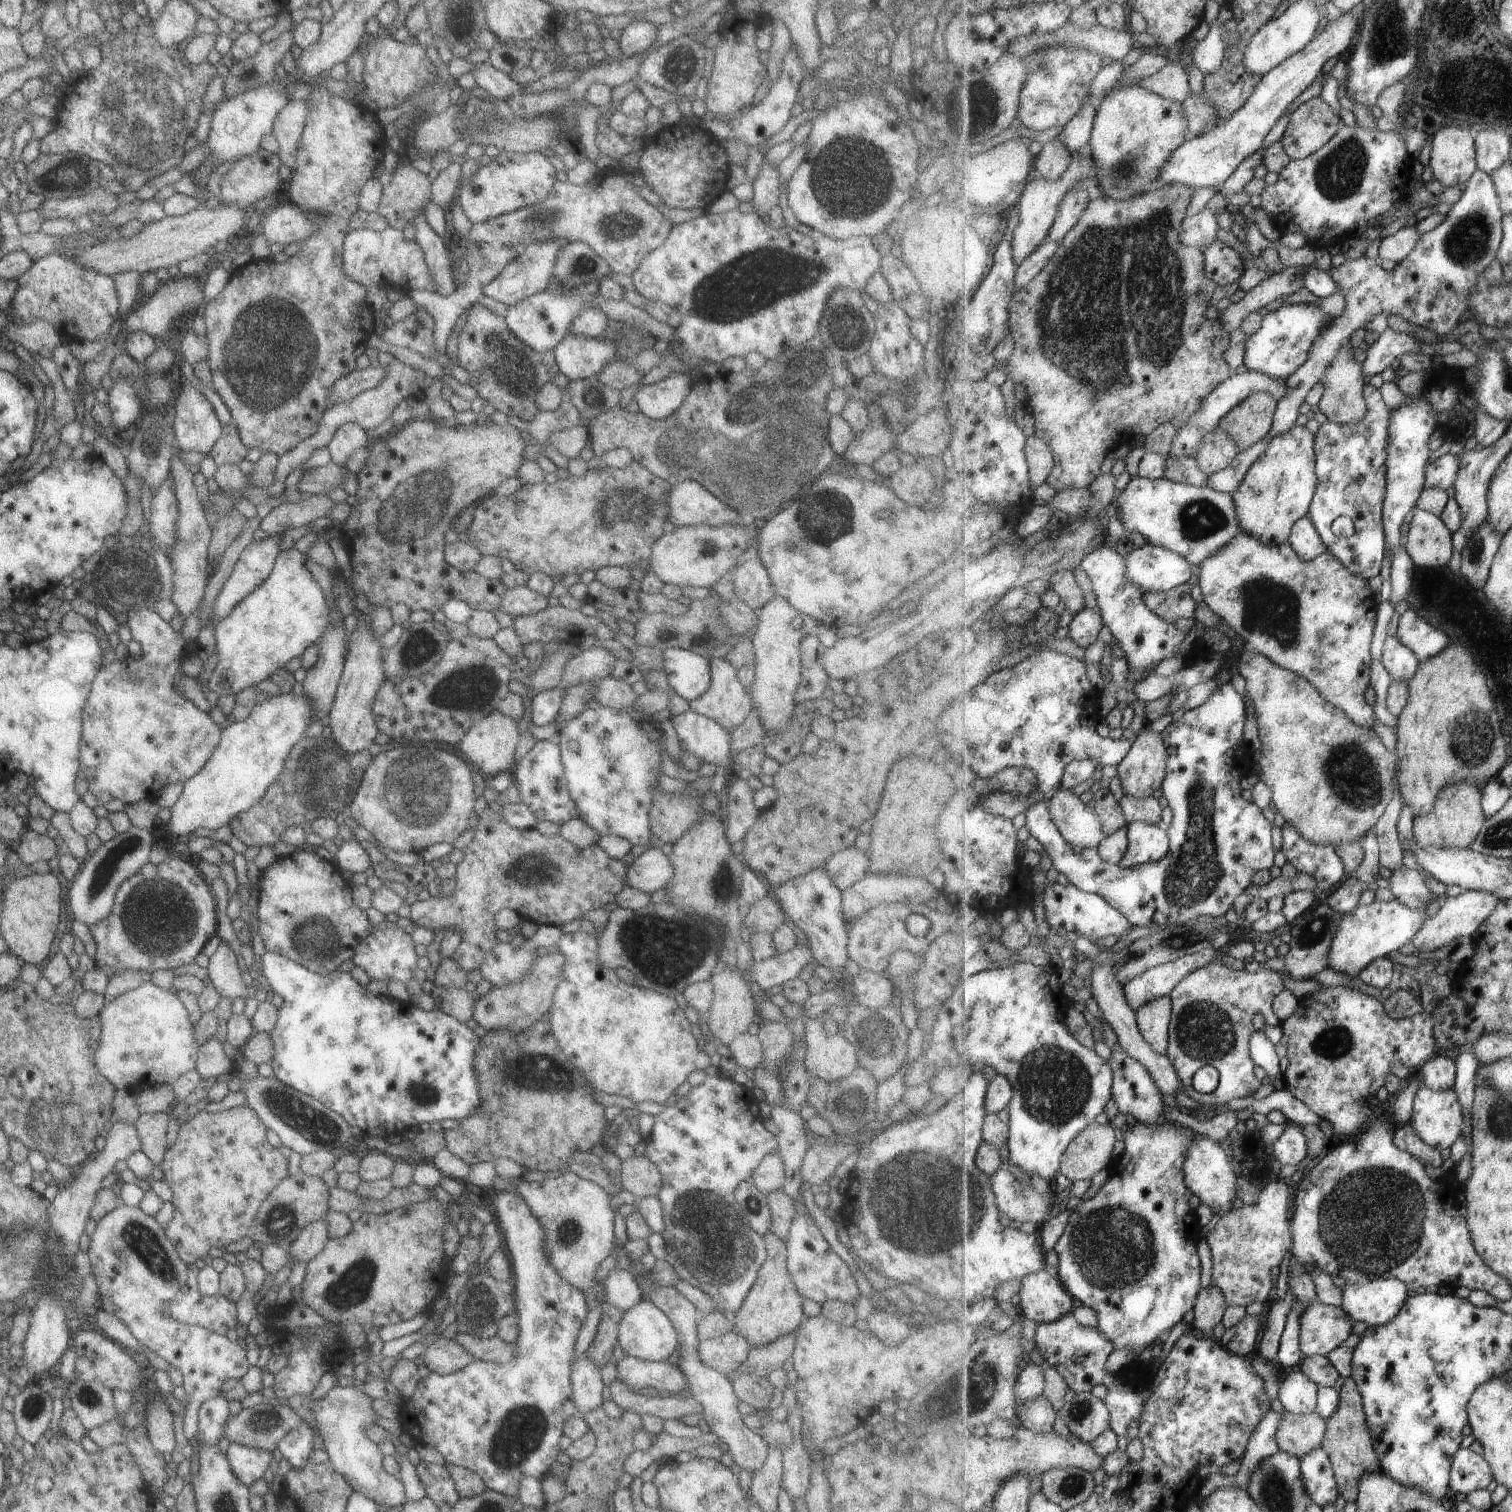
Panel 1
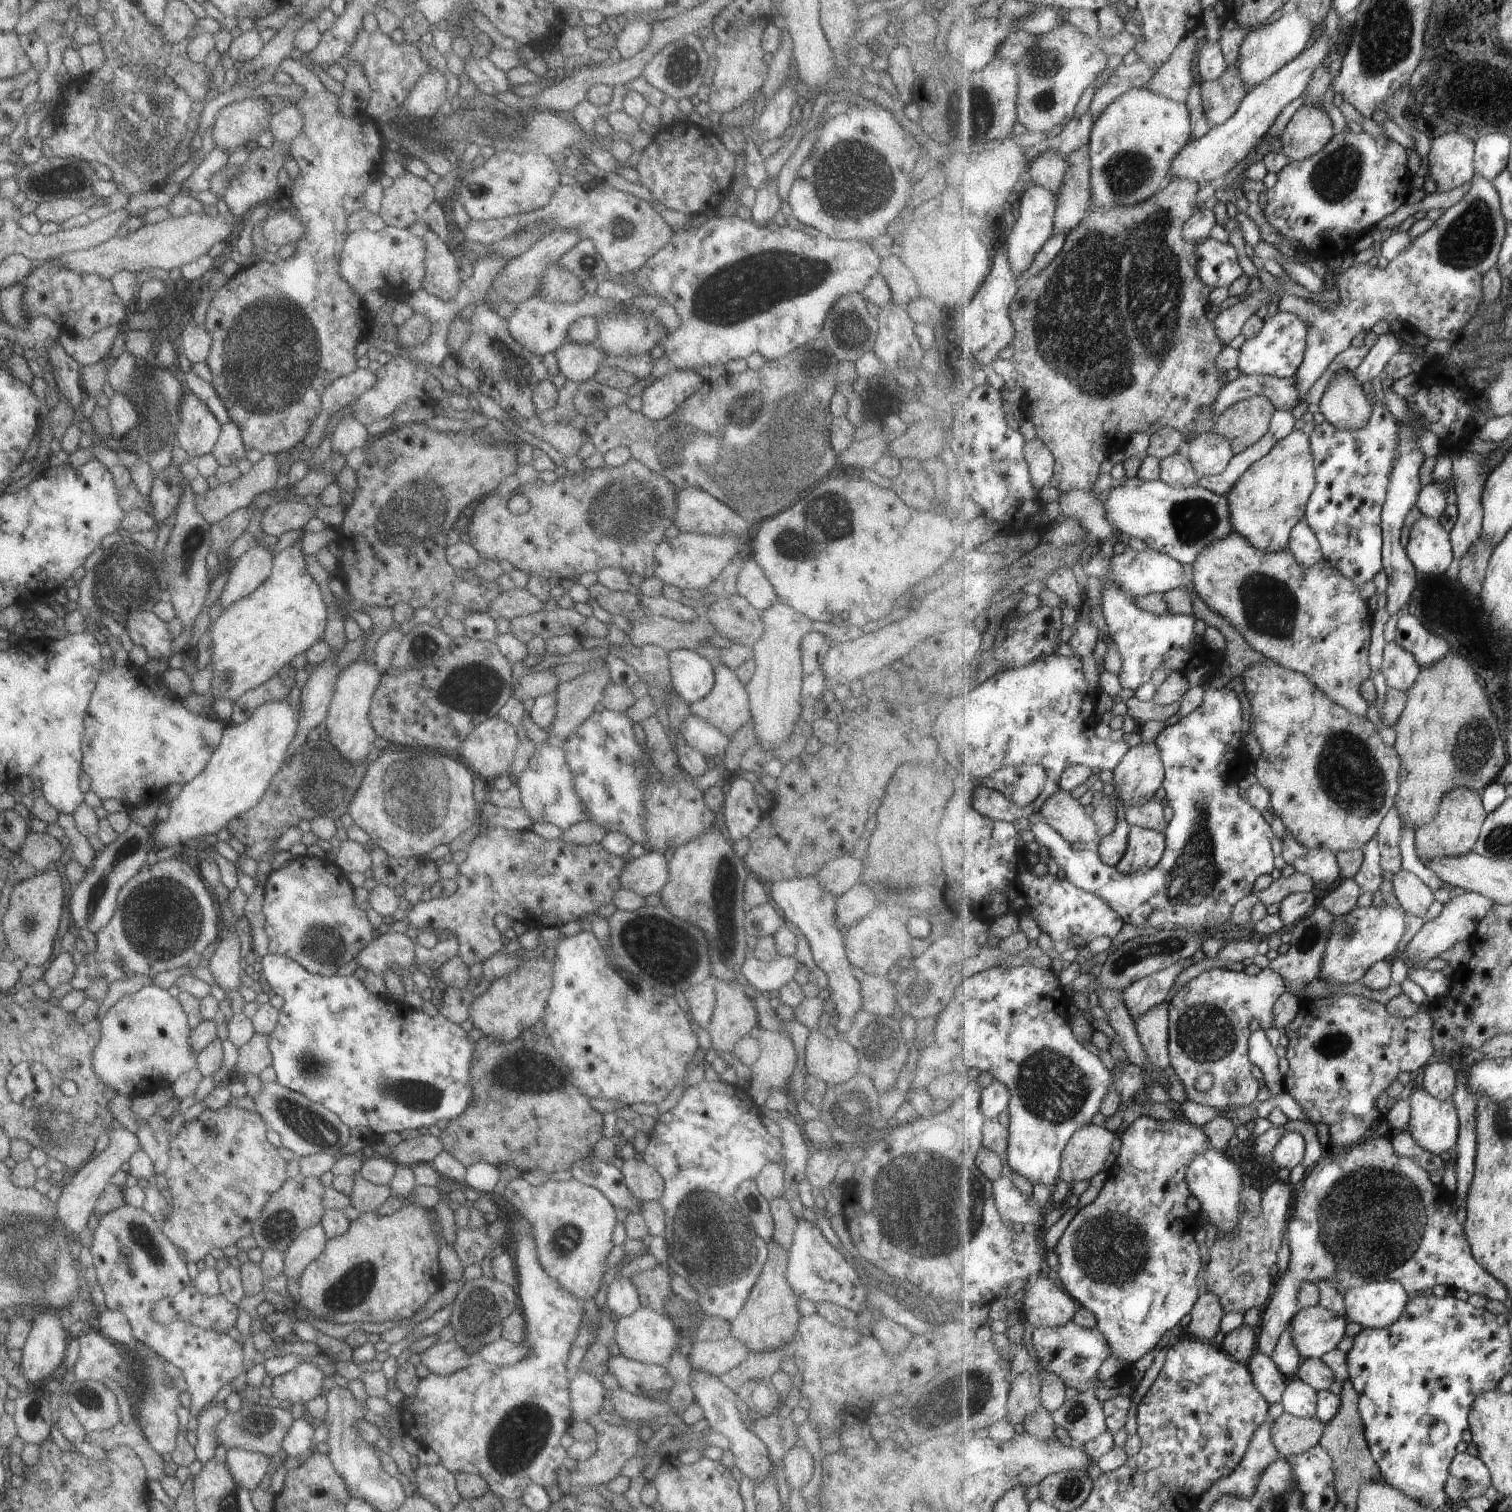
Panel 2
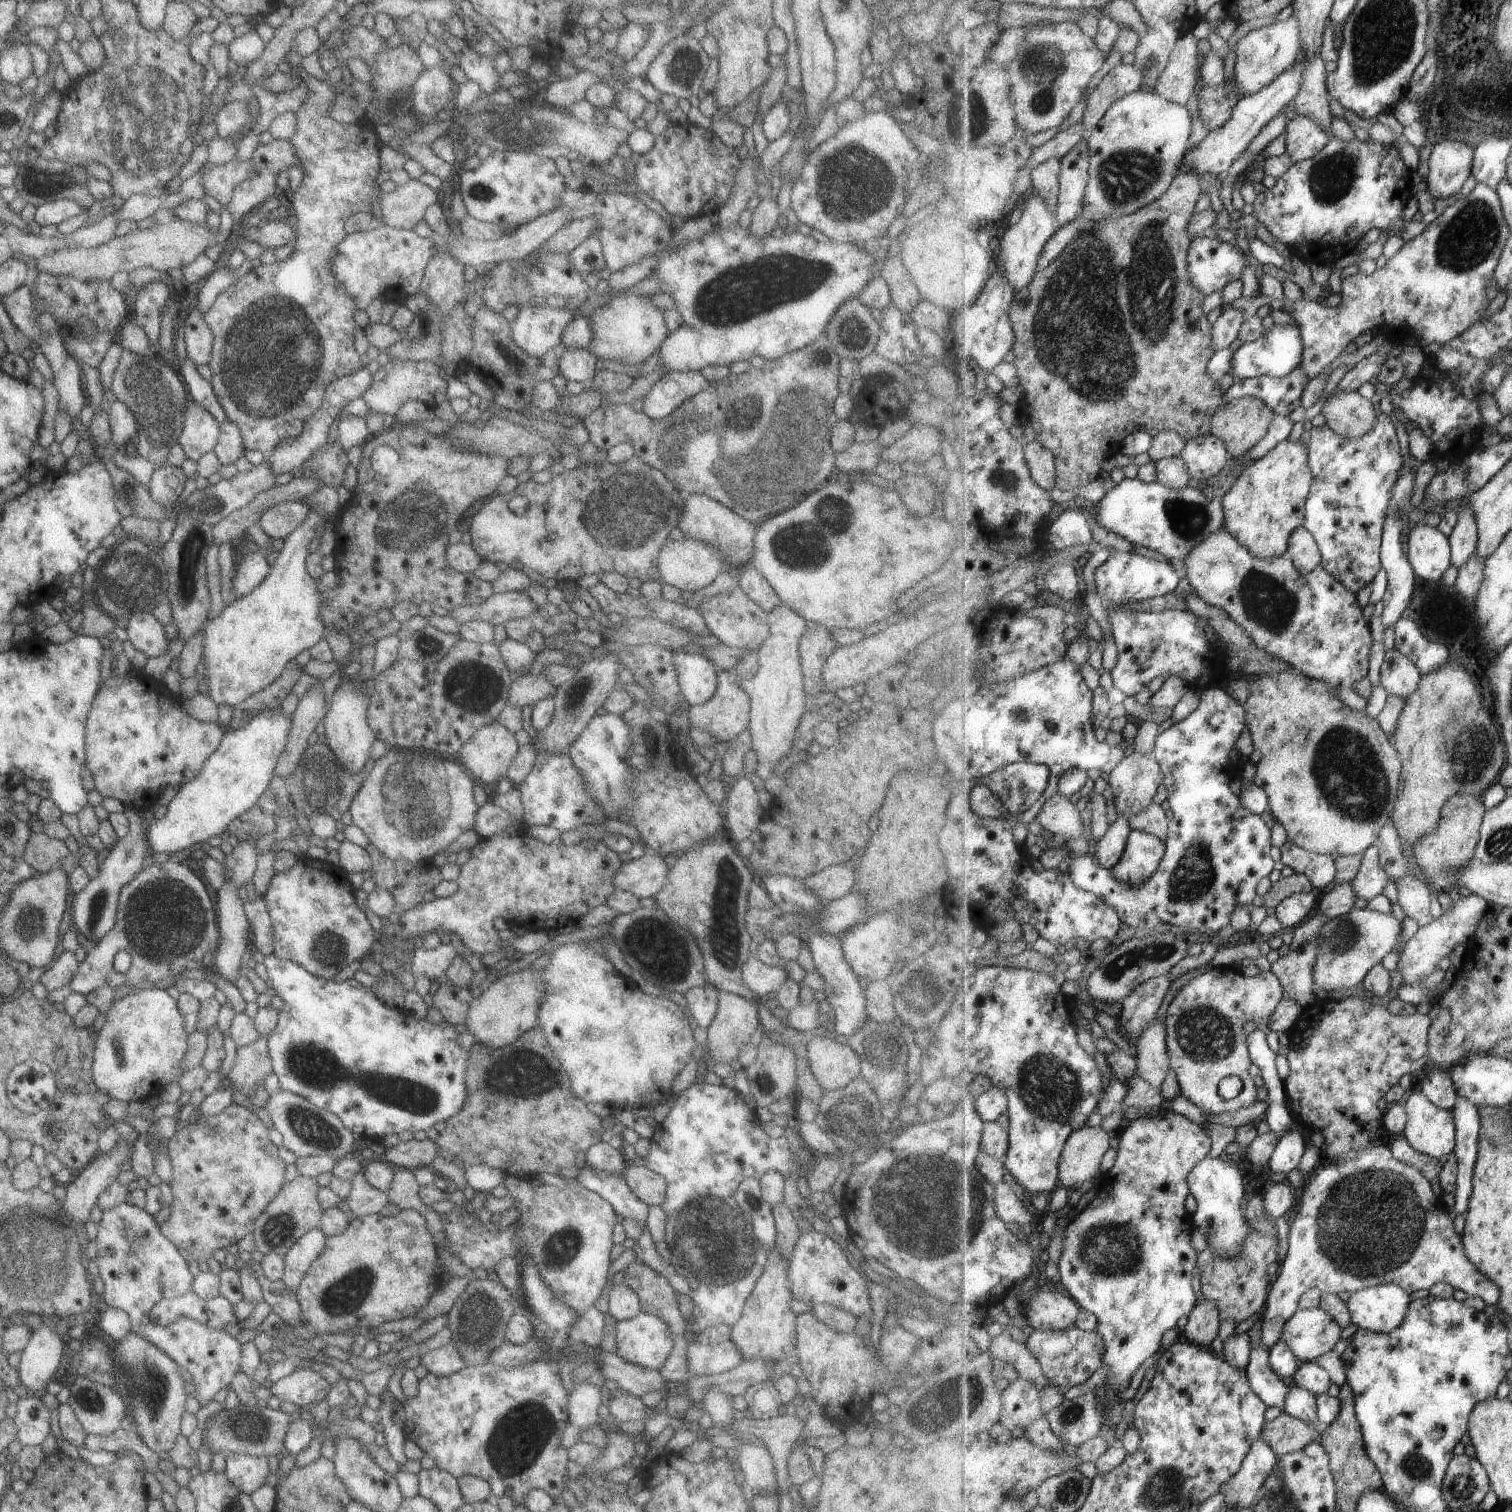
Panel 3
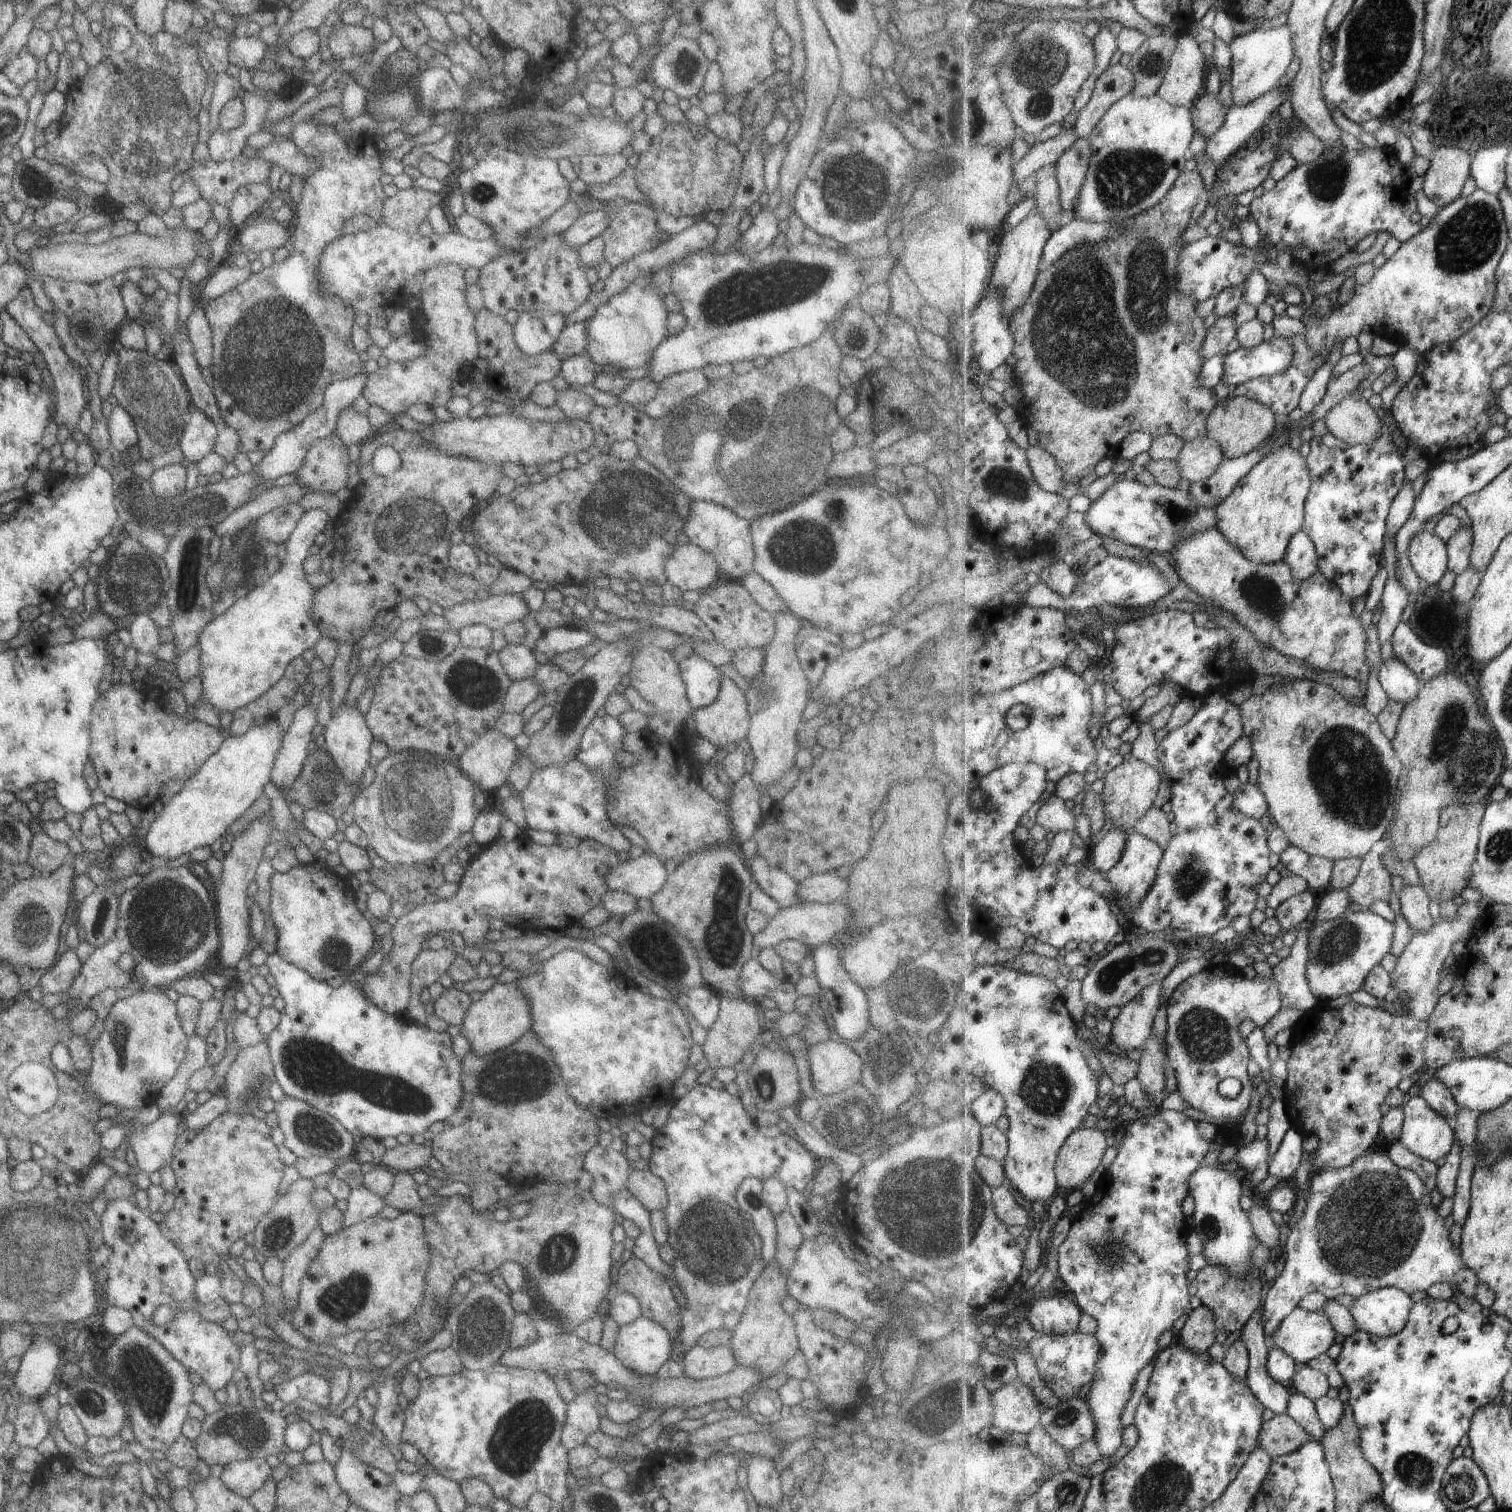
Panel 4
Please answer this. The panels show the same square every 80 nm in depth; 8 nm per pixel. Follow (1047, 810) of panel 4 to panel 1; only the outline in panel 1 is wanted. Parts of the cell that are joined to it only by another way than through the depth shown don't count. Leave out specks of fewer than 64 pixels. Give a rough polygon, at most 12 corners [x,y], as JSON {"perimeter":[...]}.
{"perimeter":[[1072,789],[1049,804],[1073,846],[1097,848],[1109,836]]}

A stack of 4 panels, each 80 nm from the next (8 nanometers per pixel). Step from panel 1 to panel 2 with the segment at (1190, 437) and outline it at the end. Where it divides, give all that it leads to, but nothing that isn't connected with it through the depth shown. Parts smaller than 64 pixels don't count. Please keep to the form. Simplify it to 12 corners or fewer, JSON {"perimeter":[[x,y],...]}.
{"perimeter":[[1246,375],[1227,382],[1216,414],[1269,397],[1278,411],[1301,401],[1297,375]]}

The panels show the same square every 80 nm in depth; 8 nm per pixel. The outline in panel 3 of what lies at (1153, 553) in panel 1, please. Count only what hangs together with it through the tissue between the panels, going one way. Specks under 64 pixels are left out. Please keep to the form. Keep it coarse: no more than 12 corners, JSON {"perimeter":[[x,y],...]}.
{"perimeter":[[1116,552],[1095,570],[1096,595],[1129,604],[1173,593],[1169,560]]}

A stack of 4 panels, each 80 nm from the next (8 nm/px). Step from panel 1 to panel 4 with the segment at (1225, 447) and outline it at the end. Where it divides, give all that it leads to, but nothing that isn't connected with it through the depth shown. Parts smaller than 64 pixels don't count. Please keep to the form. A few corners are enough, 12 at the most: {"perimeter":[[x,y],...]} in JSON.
{"perimeter":[[1207,436],[1186,441],[1177,462],[1192,484],[1211,478],[1225,458]]}

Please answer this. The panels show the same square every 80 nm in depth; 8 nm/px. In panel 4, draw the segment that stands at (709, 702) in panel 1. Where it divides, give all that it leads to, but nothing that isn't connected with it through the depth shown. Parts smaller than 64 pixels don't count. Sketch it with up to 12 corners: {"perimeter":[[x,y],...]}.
{"perimeter":[[721,675],[719,692],[690,715],[699,736],[729,749],[746,737],[743,690]]}

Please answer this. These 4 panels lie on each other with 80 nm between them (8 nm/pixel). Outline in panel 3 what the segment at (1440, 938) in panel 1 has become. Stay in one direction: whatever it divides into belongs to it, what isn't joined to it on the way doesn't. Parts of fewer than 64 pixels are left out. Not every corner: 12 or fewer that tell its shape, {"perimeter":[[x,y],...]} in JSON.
{"perimeter":[[1485,897],[1456,900],[1399,953],[1403,984],[1423,988],[1457,945],[1473,938]]}

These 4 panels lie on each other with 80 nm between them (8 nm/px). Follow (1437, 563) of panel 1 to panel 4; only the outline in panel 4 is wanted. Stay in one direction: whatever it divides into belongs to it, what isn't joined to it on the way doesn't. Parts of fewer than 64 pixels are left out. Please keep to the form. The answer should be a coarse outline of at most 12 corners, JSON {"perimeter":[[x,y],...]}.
{"perimeter":[[1429,530],[1415,535],[1415,572],[1437,585],[1449,570],[1448,543]]}

